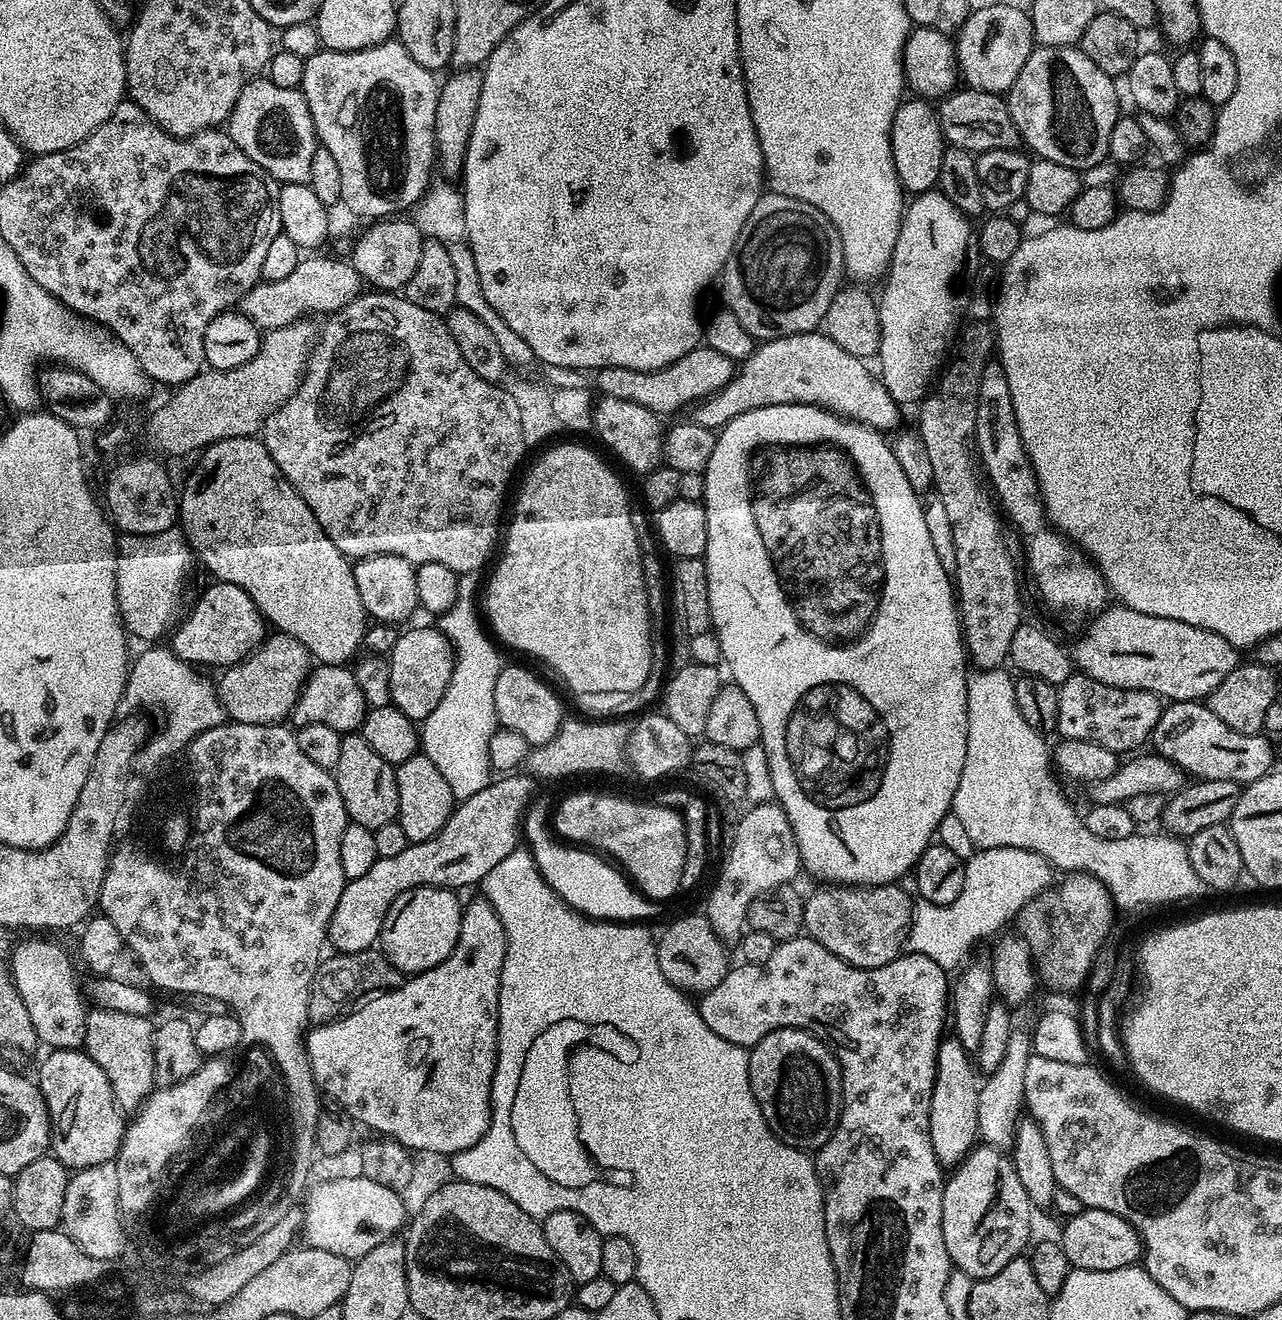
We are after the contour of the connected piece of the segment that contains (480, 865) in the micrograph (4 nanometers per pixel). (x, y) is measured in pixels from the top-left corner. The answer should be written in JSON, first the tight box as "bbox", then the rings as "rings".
{"bbox":[328,774,533,953],"rings":[[[504,774],[493,779],[485,788],[478,790],[470,798],[459,801],[453,807],[450,818],[438,834],[420,844],[409,843],[402,854],[394,858],[380,858],[370,866],[370,871],[362,878],[354,878],[345,883],[342,898],[334,906],[334,914],[328,923],[328,940],[337,953],[367,952],[380,939],[382,922],[386,910],[402,894],[411,888],[451,888],[461,890],[471,884],[479,885],[518,847],[522,836],[522,817],[533,799],[531,775]]]}

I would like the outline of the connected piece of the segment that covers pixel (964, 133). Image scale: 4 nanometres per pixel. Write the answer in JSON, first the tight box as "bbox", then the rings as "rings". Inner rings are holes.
{"bbox":[938,86,1021,154],"rings":[[[964,86],[939,101],[938,115],[945,141],[953,148],[979,154],[998,148],[1021,147],[1020,131],[1014,126],[1014,118],[1010,118],[1008,102],[1003,95]]]}

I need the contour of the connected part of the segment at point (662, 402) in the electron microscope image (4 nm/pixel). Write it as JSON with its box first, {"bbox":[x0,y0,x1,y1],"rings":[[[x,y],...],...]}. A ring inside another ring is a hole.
{"bbox":[594,346,734,414],"rings":[[[698,346],[690,350],[690,354],[682,354],[678,362],[667,364],[656,372],[630,370],[626,366],[610,366],[601,368],[595,373],[594,384],[600,387],[600,396],[622,398],[626,402],[638,402],[638,406],[646,406],[646,410],[657,414],[676,412],[679,408],[687,409],[697,402],[712,396],[734,375],[734,361],[726,358],[718,350],[707,346]]]}

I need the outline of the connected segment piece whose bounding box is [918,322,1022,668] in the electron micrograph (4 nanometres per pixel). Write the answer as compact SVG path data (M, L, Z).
M972 322L969 325L968 329L965 327L959 333L956 357L954 352L952 365L951 360L947 365L948 373L946 368L935 387L919 401L918 433L930 456L935 495L946 508L954 536L957 563L954 595L967 655L973 665L998 668L1008 660L1010 638L1014 638L1014 630L1018 630L1022 623L1020 588L1016 582L1012 558L1000 537L1000 524L996 521L998 514L993 501L978 472L976 477L972 469L974 452L969 444L976 435L978 386L985 364L993 359L997 347L996 333L993 325L988 322Z

